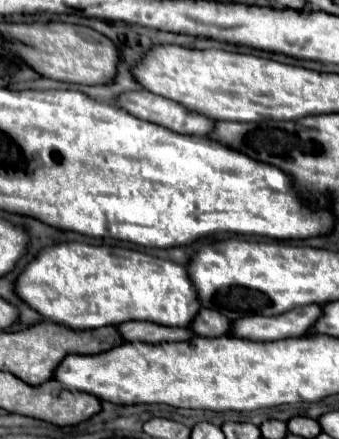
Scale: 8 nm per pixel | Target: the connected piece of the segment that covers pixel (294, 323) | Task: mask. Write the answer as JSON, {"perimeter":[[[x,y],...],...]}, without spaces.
{"perimeter":[[[305,305],[301,309],[291,309],[277,317],[245,317],[231,325],[229,337],[233,335],[251,341],[277,341],[287,337],[301,337],[311,329],[319,315],[319,305]]]}

